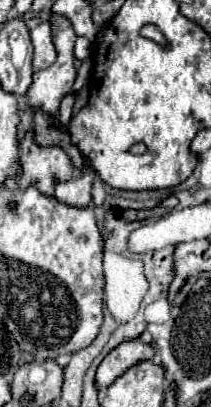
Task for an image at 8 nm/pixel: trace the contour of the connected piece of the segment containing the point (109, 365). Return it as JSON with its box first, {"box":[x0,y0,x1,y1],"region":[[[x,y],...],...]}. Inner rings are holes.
{"box":[97,339,155,389],"region":[[[139,339],[123,341],[99,365],[99,369],[97,369],[97,389],[109,387],[129,367],[133,367],[139,361],[153,359],[153,357],[155,357],[155,349],[153,349],[151,343],[143,343]]]}

